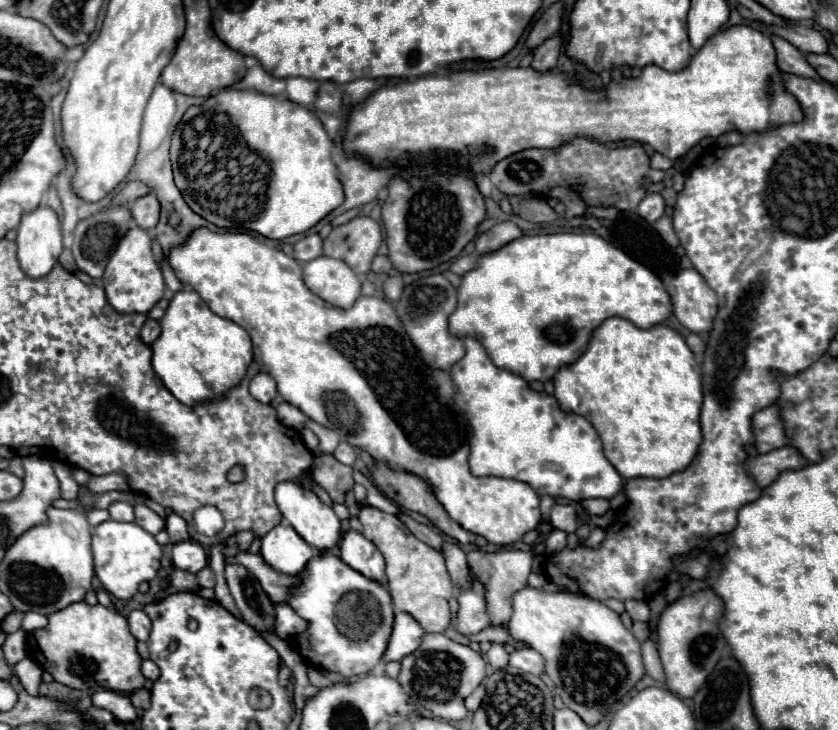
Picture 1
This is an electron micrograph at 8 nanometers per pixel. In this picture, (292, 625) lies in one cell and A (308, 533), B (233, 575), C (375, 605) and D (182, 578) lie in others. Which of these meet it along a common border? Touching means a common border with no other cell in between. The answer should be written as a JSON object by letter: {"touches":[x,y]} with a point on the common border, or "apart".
{"A":"apart","B":{"touches":[274,615]},"C":{"touches":[299,617]},"D":"apart"}

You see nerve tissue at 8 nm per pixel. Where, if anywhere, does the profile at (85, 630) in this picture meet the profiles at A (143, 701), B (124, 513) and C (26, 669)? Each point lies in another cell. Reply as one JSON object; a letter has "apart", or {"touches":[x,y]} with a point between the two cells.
{"A":{"touches":[135,690]},"B":"apart","C":{"touches":[36,662]}}

